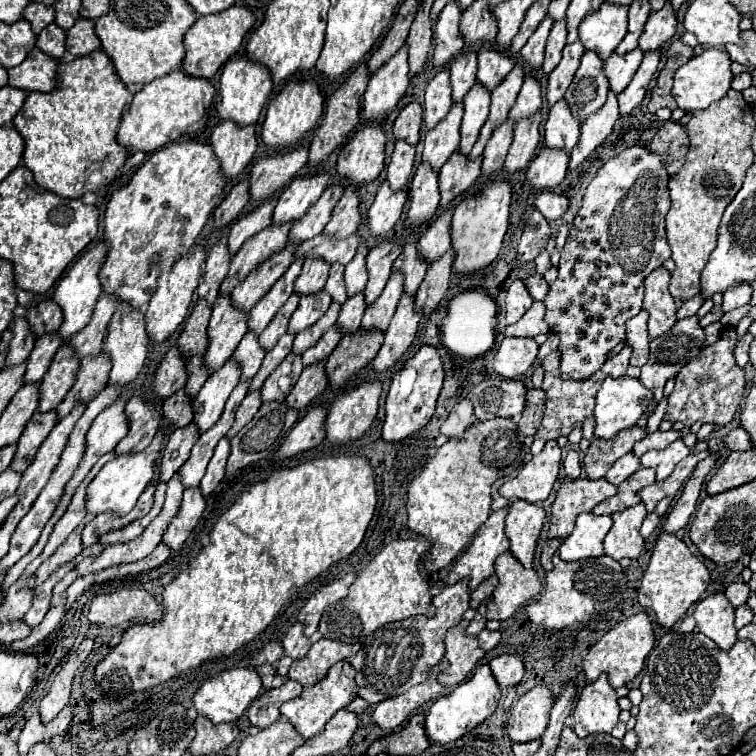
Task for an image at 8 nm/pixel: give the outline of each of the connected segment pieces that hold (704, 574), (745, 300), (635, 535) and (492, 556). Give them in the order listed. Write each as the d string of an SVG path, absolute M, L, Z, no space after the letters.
M662 532L654 544L650 564L642 576L638 602L656 614L656 622L664 628L672 628L680 618L686 616L688 608L702 598L710 584L710 570L696 558L690 548L674 534Z
M736 284L736 286L730 286L726 292L724 292L724 302L722 302L722 312L732 312L740 306L746 306L750 304L750 298L752 298L752 288L748 284Z
M642 502L612 514L614 524L604 538L604 552L614 560L638 558L644 550L644 538L640 536L640 526L646 514L648 512Z
M508 506L490 514L484 526L476 532L470 546L458 556L460 564L470 566L470 588L474 590L480 582L490 578L494 570L494 560L504 554L510 546L504 534L504 518L508 516Z

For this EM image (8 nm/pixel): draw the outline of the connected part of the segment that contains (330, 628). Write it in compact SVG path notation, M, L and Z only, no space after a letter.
M426 538L414 540L394 540L386 544L378 556L362 570L362 574L354 580L348 596L336 604L332 604L320 620L320 634L328 640L338 640L344 644L354 644L364 640L368 634L386 626L390 622L406 620L410 616L432 616L432 596L430 582L420 574L420 562L428 552L430 542Z

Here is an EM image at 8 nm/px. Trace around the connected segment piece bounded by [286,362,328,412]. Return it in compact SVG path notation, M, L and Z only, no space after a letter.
M314 364L304 368L304 372L300 374L298 382L294 384L292 392L286 396L288 406L292 406L294 410L304 410L306 406L310 406L328 386L326 374L324 374L324 364Z

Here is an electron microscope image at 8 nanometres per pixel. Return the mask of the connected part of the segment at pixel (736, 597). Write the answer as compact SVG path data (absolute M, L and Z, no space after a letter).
M740 582L740 584L730 584L728 588L726 588L726 598L730 600L730 604L734 606L734 608L738 608L740 604L744 604L746 600L748 600L748 594L750 594L750 588L748 588L748 584L746 582Z

